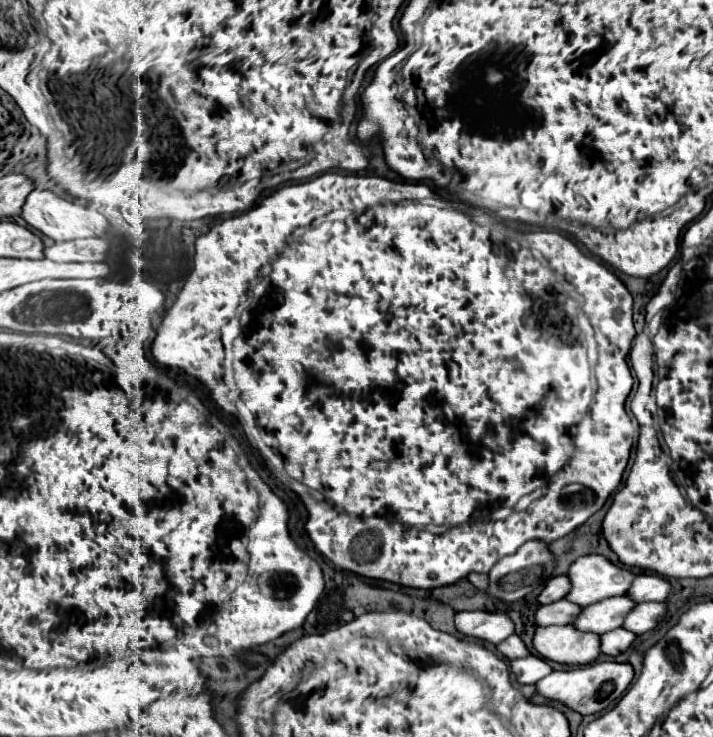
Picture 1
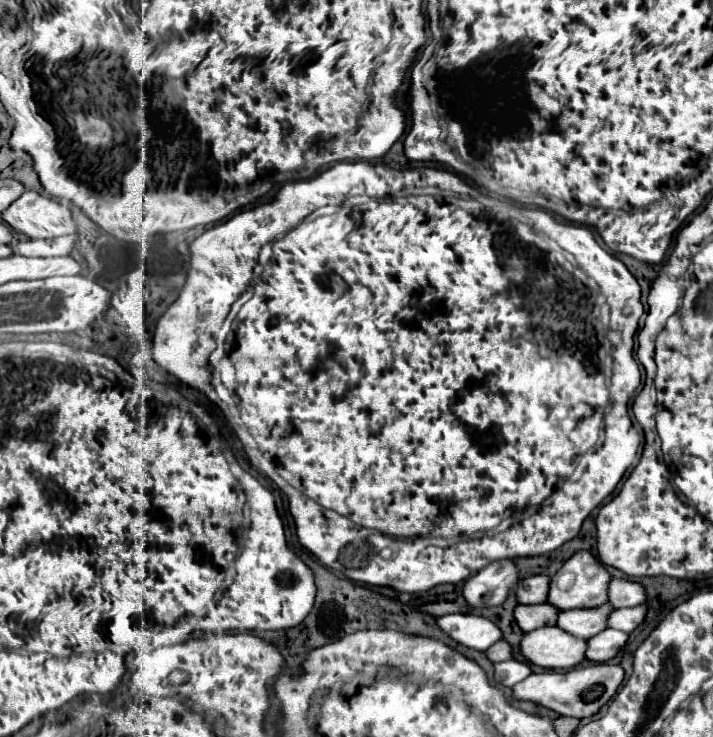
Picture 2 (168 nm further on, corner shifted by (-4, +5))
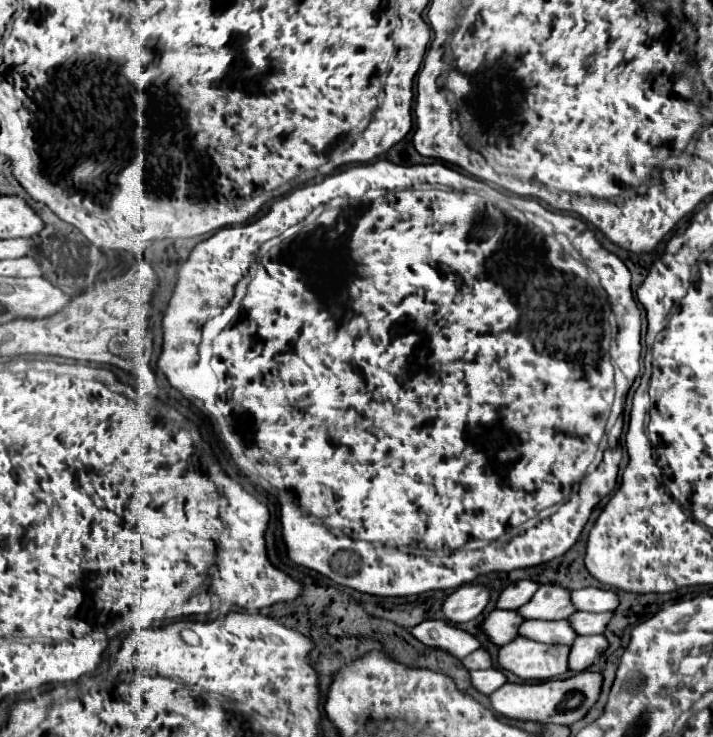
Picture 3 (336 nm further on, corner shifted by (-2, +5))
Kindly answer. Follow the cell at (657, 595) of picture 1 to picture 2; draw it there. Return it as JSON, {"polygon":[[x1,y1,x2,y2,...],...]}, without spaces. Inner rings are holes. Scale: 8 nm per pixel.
{"polygon":[[615,577,609,587,609,603,619,609,619,607,633,607,641,605,647,599,647,591,639,581,627,579,627,577]]}

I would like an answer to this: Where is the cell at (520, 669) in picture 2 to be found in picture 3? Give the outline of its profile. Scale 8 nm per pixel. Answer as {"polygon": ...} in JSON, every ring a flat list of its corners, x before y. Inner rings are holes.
{"polygon":[[491,667,491,669,483,669,483,671,471,671,471,685,483,695,491,695,505,683,507,683,507,679,499,669]]}

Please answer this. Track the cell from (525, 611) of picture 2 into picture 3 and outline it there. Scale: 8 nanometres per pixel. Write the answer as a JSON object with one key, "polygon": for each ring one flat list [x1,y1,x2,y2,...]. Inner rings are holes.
{"polygon":[[491,611,481,623,481,631,491,643,503,647,517,637,519,623,523,621,515,611]]}

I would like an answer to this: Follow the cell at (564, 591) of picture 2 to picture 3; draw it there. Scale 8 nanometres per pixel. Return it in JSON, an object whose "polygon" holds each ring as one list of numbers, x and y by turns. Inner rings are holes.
{"polygon":[[539,585,535,595,517,609,523,619,541,619,541,621,559,621,575,613,571,601,567,599,569,591,557,585]]}

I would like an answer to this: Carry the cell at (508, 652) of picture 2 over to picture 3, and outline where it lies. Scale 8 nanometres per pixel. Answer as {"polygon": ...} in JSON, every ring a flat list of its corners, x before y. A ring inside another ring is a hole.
{"polygon":[[477,649,473,651,471,655,467,655,463,661,461,661,469,671,475,671,475,669,489,669,491,667,491,657,485,649]]}

